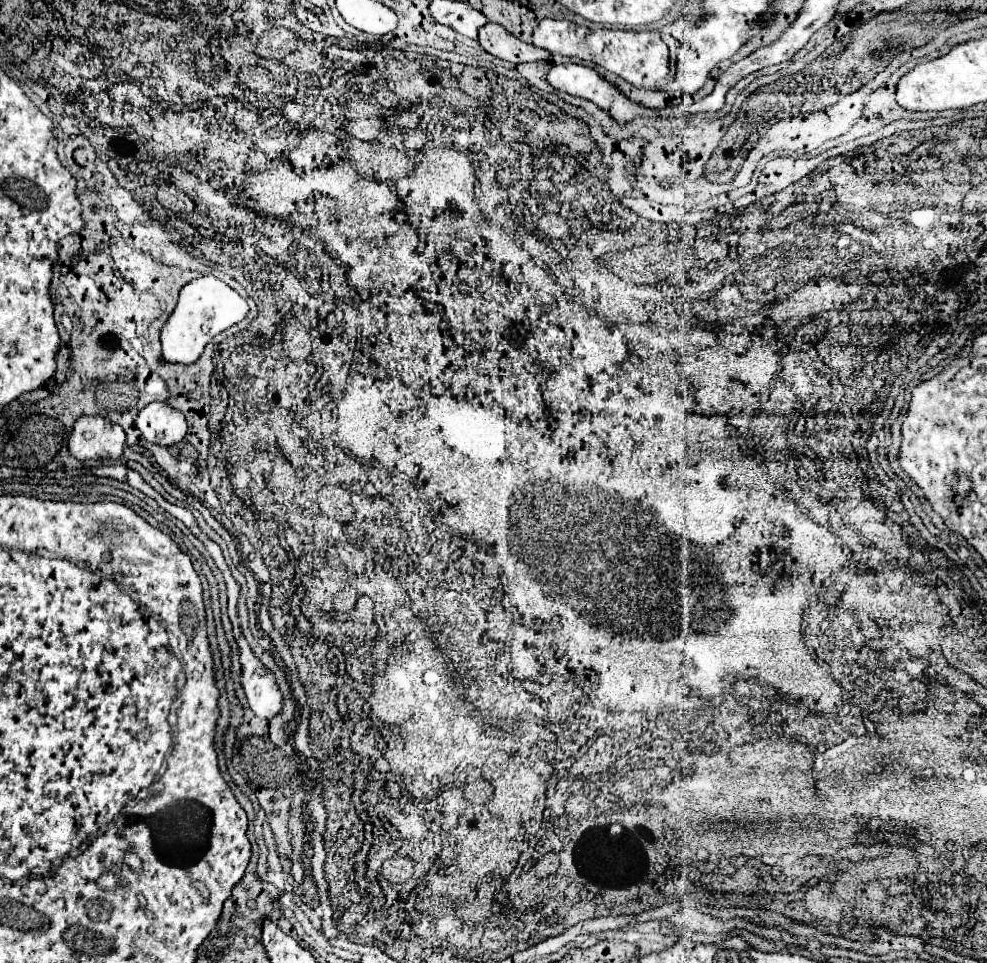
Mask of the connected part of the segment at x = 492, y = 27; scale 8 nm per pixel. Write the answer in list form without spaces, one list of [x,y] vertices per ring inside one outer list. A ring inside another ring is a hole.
[[[485,24],[479,30],[479,44],[495,58],[501,58],[513,64],[537,62],[549,56],[547,50],[541,50],[531,44],[523,44],[521,40],[517,40],[513,34],[509,34],[499,24]]]

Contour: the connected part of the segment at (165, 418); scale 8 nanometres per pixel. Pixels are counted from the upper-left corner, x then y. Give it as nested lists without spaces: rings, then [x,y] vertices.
[[[165,402],[147,404],[139,412],[135,426],[141,430],[145,440],[159,444],[159,446],[177,444],[187,434],[185,416]]]

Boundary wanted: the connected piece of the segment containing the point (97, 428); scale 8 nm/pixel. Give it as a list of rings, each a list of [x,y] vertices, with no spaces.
[[[81,416],[69,438],[69,452],[77,460],[119,460],[125,450],[125,432],[109,418]]]

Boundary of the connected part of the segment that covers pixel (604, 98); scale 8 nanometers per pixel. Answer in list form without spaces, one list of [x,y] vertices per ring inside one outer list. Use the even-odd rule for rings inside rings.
[[[559,64],[559,66],[553,66],[547,74],[547,82],[559,90],[559,92],[565,92],[565,94],[571,94],[571,96],[579,96],[579,98],[587,98],[591,100],[593,104],[597,104],[601,110],[609,112],[611,118],[617,122],[617,124],[627,124],[631,122],[633,118],[639,118],[639,114],[649,114],[653,118],[661,116],[661,110],[655,110],[655,108],[641,108],[633,102],[629,102],[627,98],[623,98],[623,94],[619,90],[615,90],[613,84],[605,82],[593,68],[587,68],[587,66],[581,66],[581,64]]]

